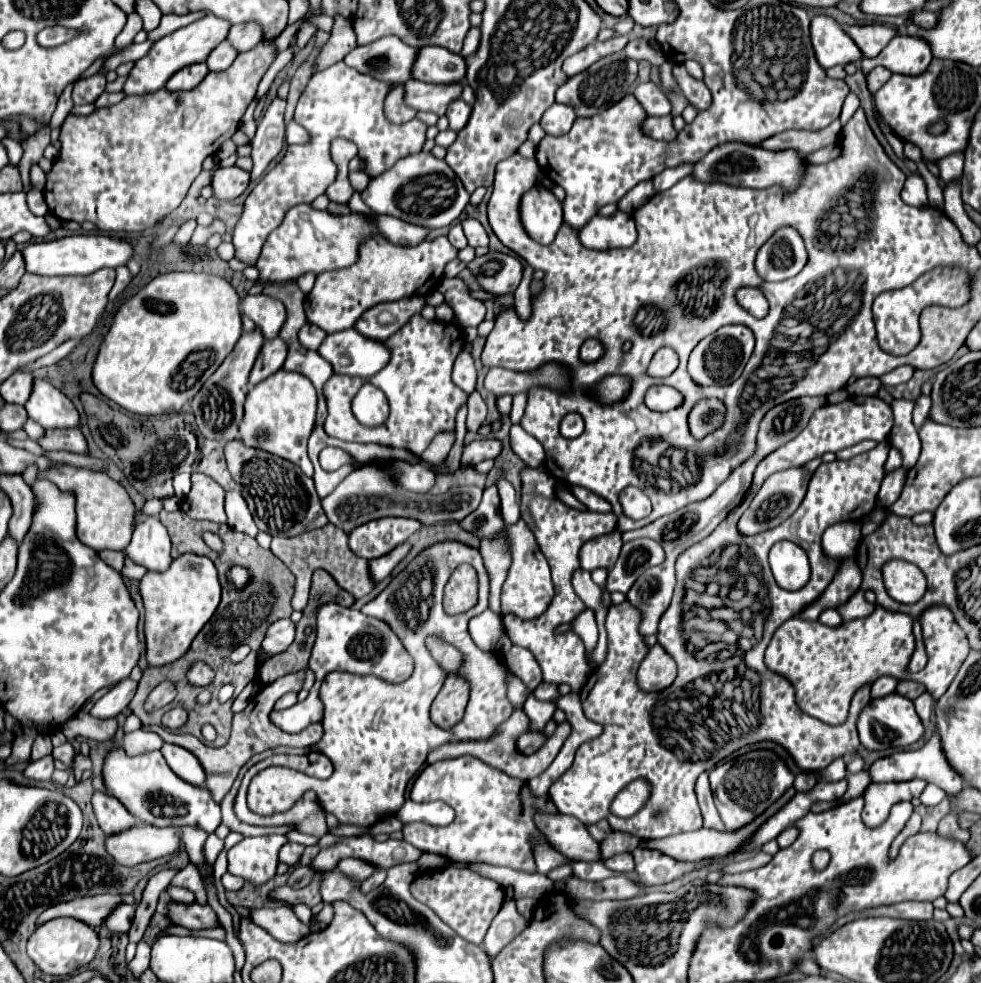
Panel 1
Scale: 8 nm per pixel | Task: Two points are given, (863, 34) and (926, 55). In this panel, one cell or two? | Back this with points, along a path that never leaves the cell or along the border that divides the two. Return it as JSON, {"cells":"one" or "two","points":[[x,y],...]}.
{"cells":"two","points":[[864,56],[866,58],[875,58],[889,44],[889,41],[891,41],[893,37],[900,35],[902,32]]}

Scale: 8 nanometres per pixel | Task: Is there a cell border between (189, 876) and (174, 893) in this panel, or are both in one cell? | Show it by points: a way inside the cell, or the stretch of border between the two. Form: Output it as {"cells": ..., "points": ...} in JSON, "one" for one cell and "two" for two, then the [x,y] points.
{"cells":"two","points":[[170,885],[175,885],[176,887],[185,887],[186,889],[189,889],[190,891],[192,891],[192,893],[194,893],[195,900]]}

